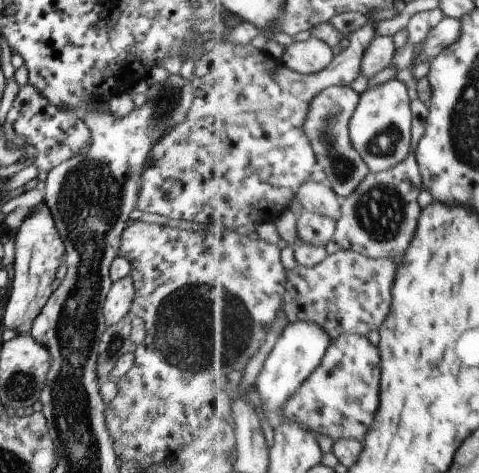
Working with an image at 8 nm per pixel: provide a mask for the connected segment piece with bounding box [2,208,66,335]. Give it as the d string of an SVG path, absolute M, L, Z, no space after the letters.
M39 208L27 217L16 233L14 278L10 296L6 302L6 314L4 314L4 327L14 332L24 334L33 328L34 320L42 313L46 302L53 294L52 282L56 279L56 273L65 258L65 245L58 235L51 214L41 211Z

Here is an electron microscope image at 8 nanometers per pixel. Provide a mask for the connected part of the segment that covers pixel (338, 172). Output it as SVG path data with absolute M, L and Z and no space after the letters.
M334 85L328 88L313 101L305 125L305 132L317 154L319 167L325 171L327 182L343 200L354 194L358 186L371 174L369 165L354 147L351 138L351 121L359 108L361 96L350 85Z

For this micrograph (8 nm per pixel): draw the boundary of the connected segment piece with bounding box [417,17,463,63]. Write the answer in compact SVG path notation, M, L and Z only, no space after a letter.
M446 17L445 20L431 33L427 43L426 52L422 52L417 63L425 61L433 62L450 46L453 46L461 38L463 32L463 20Z

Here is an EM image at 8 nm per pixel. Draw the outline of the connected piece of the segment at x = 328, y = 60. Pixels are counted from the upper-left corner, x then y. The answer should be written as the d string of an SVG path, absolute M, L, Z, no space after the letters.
M320 38L292 43L286 48L282 60L294 71L312 75L320 73L334 63L336 54L330 44Z

